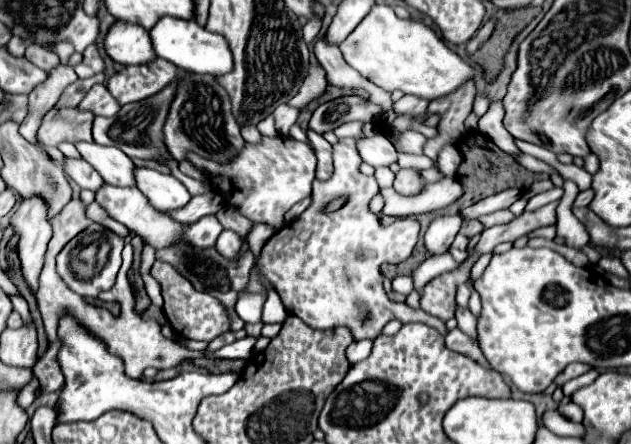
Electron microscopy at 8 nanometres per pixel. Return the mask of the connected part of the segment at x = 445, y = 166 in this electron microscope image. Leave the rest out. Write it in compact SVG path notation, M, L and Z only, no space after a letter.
M455 145L445 146L439 152L439 158L437 158L437 164L439 164L439 170L443 172L443 176L451 176L451 178L457 174L457 168L459 168L461 162L461 153Z

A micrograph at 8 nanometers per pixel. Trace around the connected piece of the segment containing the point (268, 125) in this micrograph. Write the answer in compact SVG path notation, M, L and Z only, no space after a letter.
M269 115L267 116L267 118L265 118L265 120L262 120L261 122L259 122L259 124L257 124L257 129L263 135L275 137L278 135L278 132L274 126L274 117L273 115Z

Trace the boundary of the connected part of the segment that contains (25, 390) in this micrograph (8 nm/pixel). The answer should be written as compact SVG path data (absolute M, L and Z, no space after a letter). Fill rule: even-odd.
M31 380L28 384L26 384L20 391L17 397L17 403L22 408L27 408L29 402L32 401L32 395L35 395L36 390L39 388L40 384L38 380ZM22 401L22 402L20 402Z

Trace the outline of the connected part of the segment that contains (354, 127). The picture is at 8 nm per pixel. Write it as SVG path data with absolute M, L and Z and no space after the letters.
M347 122L347 124L342 124L335 130L337 138L361 138L361 122Z

